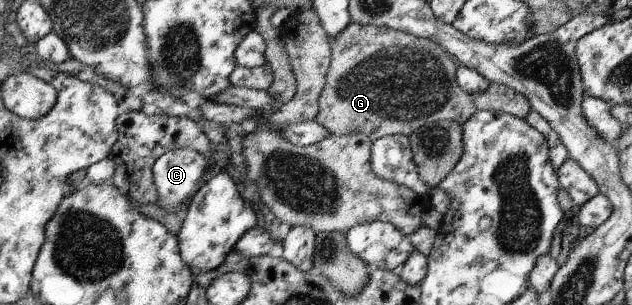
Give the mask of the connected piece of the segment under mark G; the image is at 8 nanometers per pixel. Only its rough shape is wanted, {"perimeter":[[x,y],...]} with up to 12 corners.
{"perimeter":[[351,22],[330,39],[314,119],[378,140],[478,112],[525,119],[492,83],[468,94],[427,37]]}

